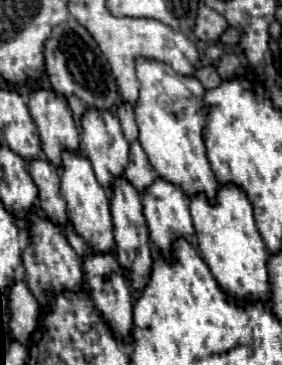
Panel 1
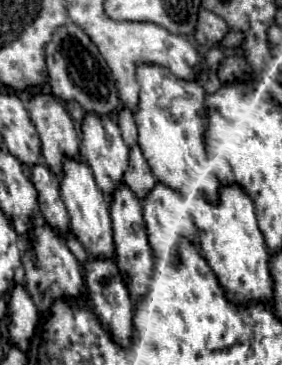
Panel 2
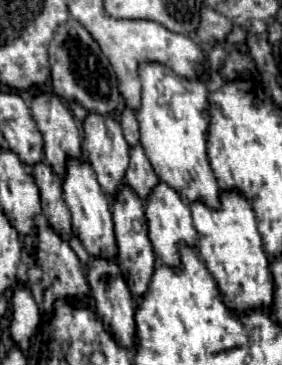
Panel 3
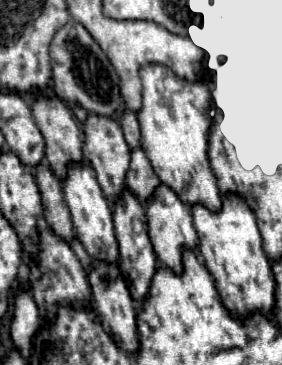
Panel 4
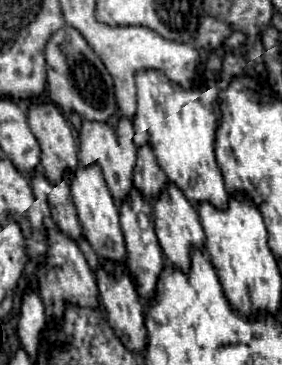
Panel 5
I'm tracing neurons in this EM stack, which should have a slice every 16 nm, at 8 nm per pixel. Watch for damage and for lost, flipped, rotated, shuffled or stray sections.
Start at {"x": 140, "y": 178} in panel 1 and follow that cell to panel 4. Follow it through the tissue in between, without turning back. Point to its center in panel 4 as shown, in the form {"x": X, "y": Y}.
{"x": 141, "y": 181}

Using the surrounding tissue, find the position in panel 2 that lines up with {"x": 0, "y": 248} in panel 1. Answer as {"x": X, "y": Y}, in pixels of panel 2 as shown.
{"x": 0, "y": 251}

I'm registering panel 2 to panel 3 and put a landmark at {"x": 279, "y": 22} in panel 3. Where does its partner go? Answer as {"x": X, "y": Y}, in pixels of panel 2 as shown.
{"x": 279, "y": 25}

